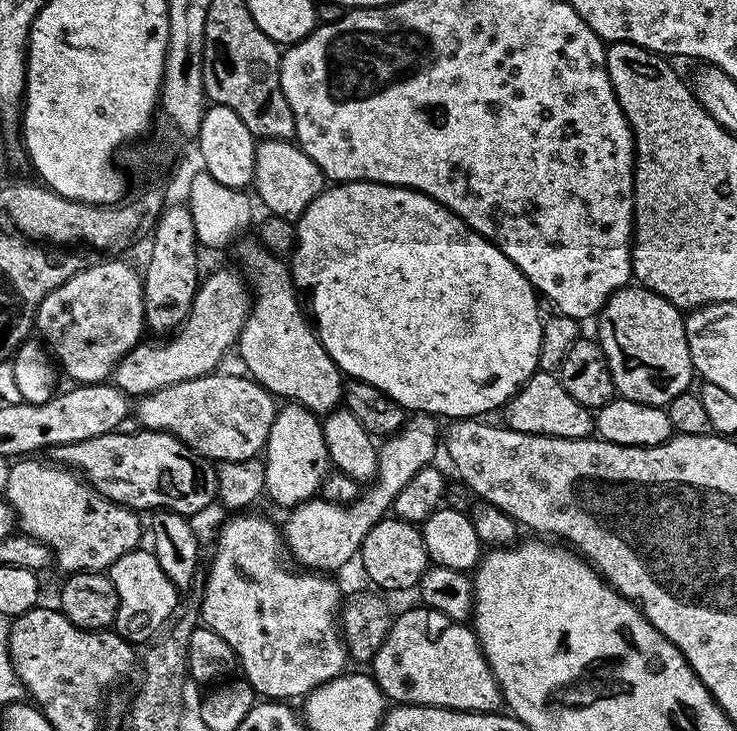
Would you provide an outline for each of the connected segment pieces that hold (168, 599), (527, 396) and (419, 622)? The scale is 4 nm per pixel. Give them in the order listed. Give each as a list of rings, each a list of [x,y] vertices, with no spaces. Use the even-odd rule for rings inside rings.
[[[150,550],[122,554],[122,558],[114,561],[106,574],[114,582],[114,590],[118,590],[114,631],[133,646],[143,645],[167,619],[172,618],[172,611],[178,603],[174,582],[162,574],[162,566],[158,566],[158,558]]]
[[[537,371],[508,400],[502,409],[503,423],[522,434],[553,436],[567,440],[586,440],[594,432],[593,409],[570,398],[562,386],[559,375]]]
[[[417,606],[393,619],[392,629],[373,658],[370,672],[385,697],[396,704],[425,704],[459,712],[495,712],[502,704],[500,687],[486,662],[475,631],[467,623],[447,620],[432,608]]]

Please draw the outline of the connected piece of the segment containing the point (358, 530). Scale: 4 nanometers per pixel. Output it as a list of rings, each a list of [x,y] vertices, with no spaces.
[[[416,414],[400,431],[387,437],[379,445],[380,461],[374,479],[359,493],[353,504],[326,502],[321,498],[297,504],[287,513],[288,521],[282,524],[282,535],[287,551],[297,560],[299,567],[321,574],[336,574],[343,564],[357,559],[366,534],[379,520],[389,515],[396,495],[410,481],[417,479],[420,472],[436,456],[438,448],[437,421],[427,414]]]

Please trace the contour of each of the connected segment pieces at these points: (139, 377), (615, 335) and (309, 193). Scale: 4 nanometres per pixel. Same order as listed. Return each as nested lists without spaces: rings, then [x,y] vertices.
[[[220,268],[203,277],[194,294],[190,314],[183,324],[161,344],[141,342],[133,346],[116,364],[114,383],[130,398],[148,396],[166,386],[186,382],[217,371],[220,359],[237,347],[240,331],[248,320],[250,288],[239,271]]]
[[[643,286],[619,288],[604,304],[598,317],[600,336],[598,343],[606,354],[614,378],[614,386],[621,397],[642,404],[667,406],[678,394],[693,387],[694,371],[690,346],[687,345],[685,313],[675,308],[666,298],[654,294]]]
[[[260,140],[254,158],[254,196],[268,207],[273,216],[281,216],[293,222],[314,202],[314,198],[326,187],[323,170],[310,159],[300,145],[292,140]]]

